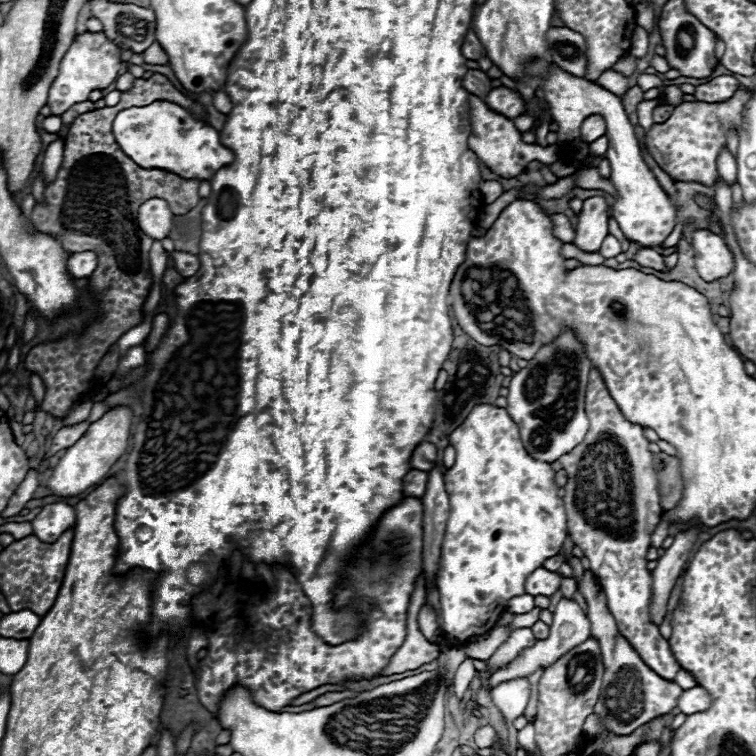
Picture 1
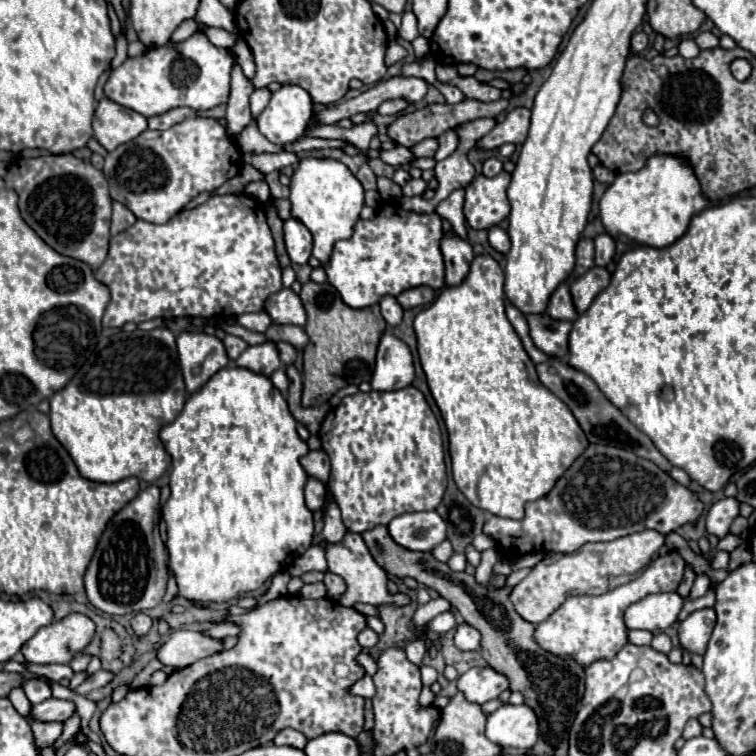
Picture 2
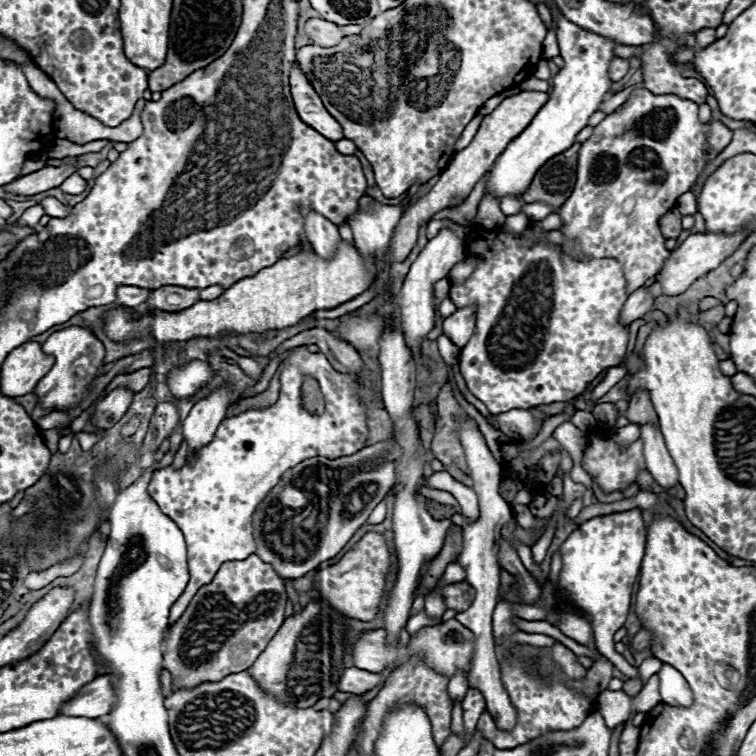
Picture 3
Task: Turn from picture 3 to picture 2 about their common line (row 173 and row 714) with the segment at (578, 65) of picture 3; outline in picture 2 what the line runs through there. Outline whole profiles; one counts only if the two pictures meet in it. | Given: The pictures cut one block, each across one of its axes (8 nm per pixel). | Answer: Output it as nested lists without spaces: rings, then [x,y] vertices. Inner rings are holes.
[[[504,704],[488,716],[486,736],[504,748],[532,748],[538,734],[538,716],[528,704]]]

